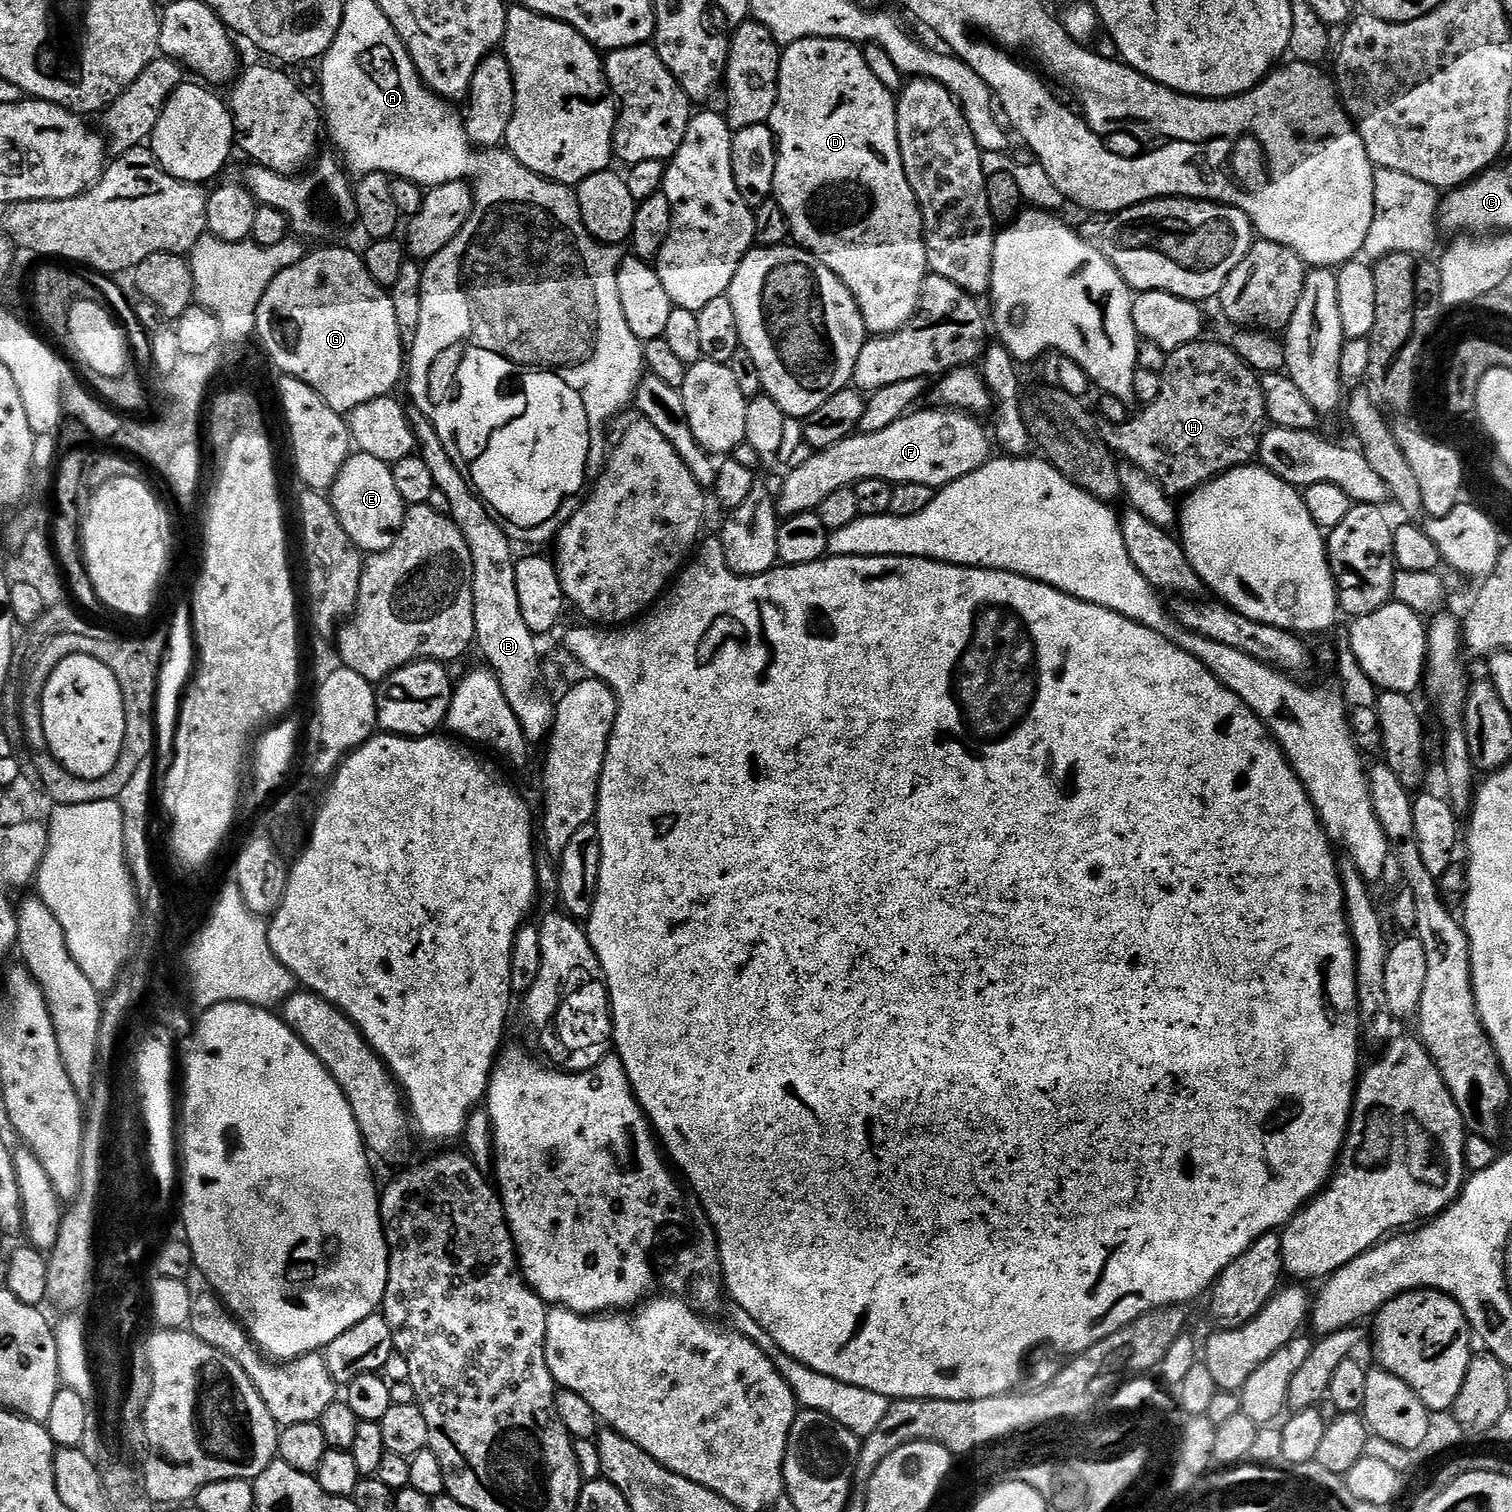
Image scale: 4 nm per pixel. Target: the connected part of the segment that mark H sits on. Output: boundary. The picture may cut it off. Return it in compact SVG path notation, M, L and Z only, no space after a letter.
M1204 338L1175 349L1162 367L1160 393L1154 402L1143 405L1141 412L1137 416L1135 413L1125 424L1099 421L1102 438L1113 453L1124 455L1123 459L1129 464L1140 464L1140 456L1148 456L1152 476L1173 498L1187 497L1189 492L1232 468L1251 465L1260 450L1260 437L1266 431L1268 414L1260 376L1233 347L1224 344L1211 344Z

